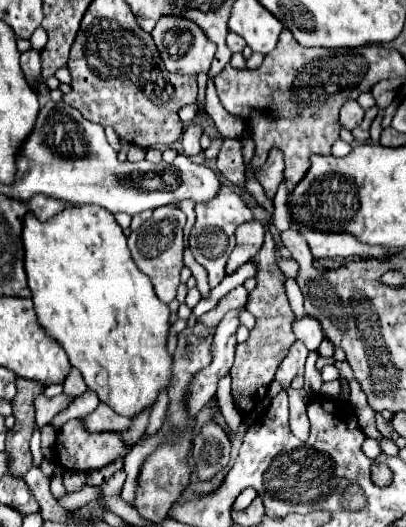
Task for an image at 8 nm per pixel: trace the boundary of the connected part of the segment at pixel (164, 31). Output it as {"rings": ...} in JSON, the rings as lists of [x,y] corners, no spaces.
{"rings":[[[161,17],[153,29],[153,39],[157,45],[157,51],[165,63],[165,67],[169,69],[169,73],[177,73],[177,75],[199,75],[199,73],[207,73],[215,55],[215,45],[203,35],[203,31],[181,17]]]}

